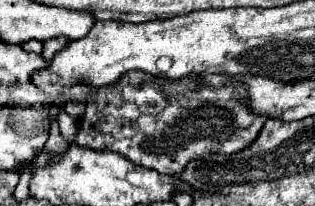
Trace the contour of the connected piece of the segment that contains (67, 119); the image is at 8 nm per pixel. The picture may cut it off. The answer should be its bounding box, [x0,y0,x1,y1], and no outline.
[57,110,77,142]

